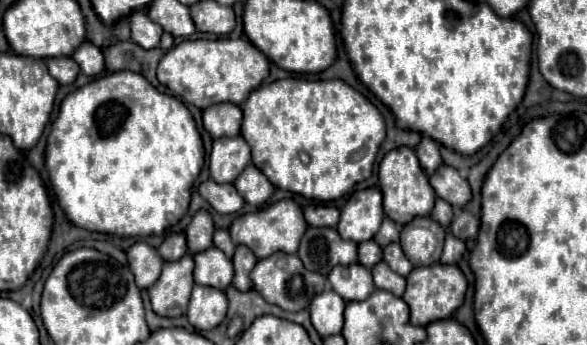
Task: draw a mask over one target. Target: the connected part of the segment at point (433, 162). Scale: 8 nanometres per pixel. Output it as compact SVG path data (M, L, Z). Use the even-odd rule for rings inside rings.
M429 137L421 139L421 143L415 149L415 153L417 153L419 163L421 163L421 167L425 169L427 175L433 175L439 169L439 165L443 163L441 155L439 155L439 145L433 139L429 139Z

